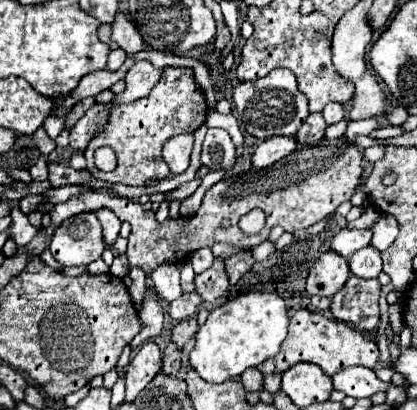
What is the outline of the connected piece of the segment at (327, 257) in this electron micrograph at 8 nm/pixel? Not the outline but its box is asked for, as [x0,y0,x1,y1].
[307,252,349,298]

